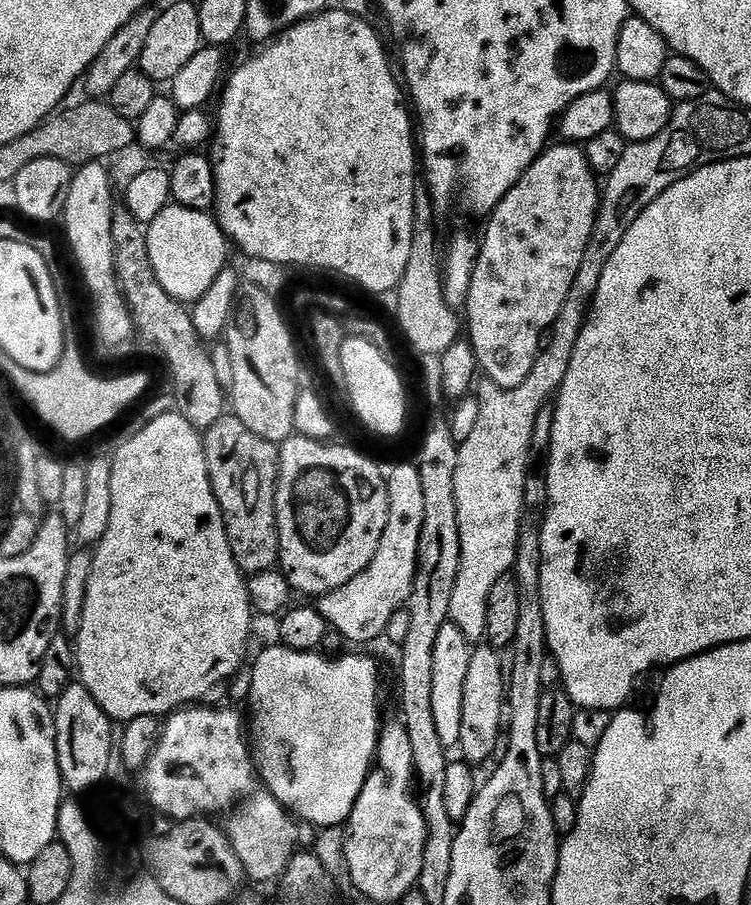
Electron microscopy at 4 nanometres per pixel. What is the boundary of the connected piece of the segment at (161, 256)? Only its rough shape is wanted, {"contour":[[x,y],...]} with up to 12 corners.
{"contour":[[172,202],[150,221],[150,262],[178,301],[203,298],[229,263],[207,211]]}

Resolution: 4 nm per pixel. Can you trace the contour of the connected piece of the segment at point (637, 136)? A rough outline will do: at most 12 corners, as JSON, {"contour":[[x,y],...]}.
{"contour":[[677,55],[664,88],[625,79],[614,88],[614,124],[628,142],[649,140],[672,120],[674,101],[699,101],[713,87]]}

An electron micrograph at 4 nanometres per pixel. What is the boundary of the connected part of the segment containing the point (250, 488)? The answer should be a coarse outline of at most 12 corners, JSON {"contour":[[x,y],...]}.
{"contour":[[235,414],[203,433],[245,573],[282,556],[280,449]]}

